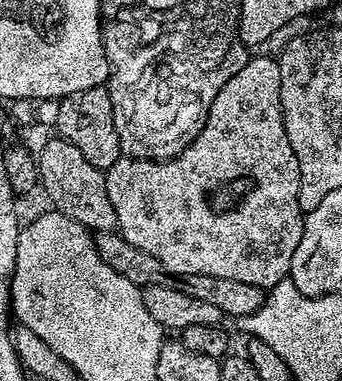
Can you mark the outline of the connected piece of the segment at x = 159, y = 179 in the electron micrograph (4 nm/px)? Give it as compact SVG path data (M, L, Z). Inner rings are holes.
M251 56L224 83L220 95L212 103L208 111L208 119L196 135L196 139L184 150L179 157L173 157L167 161L145 161L135 157L121 156L111 169L105 170L106 186L108 187L108 199L112 199L112 211L116 211L118 220L117 232L121 233L132 247L140 247L140 251L148 251L160 259L163 269L176 275L216 275L220 279L237 279L240 283L252 283L264 291L269 290L276 283L287 280L292 255L296 255L296 247L302 238L302 223L304 214L298 196L300 195L300 167L296 163L296 155L292 151L292 143L288 143L288 135L282 118L282 104L280 103L280 67L277 60L271 57Z

